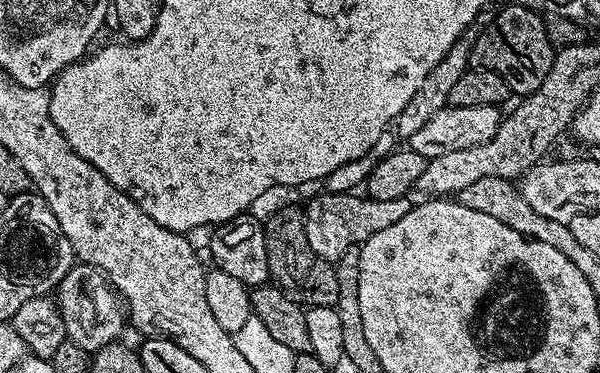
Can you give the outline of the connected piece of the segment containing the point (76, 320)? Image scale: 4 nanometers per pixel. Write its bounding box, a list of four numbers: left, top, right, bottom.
[53,263,125,355]

